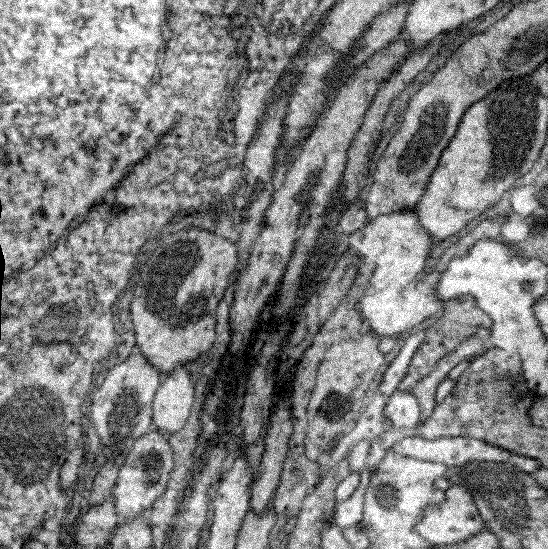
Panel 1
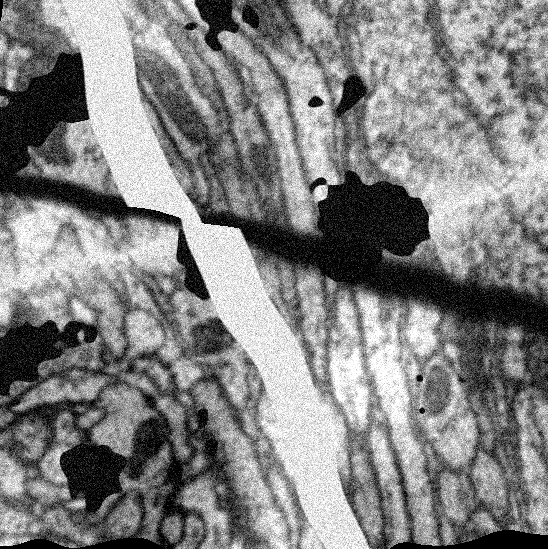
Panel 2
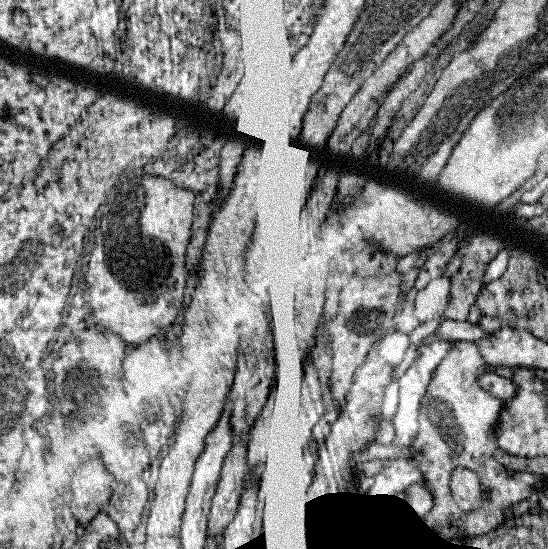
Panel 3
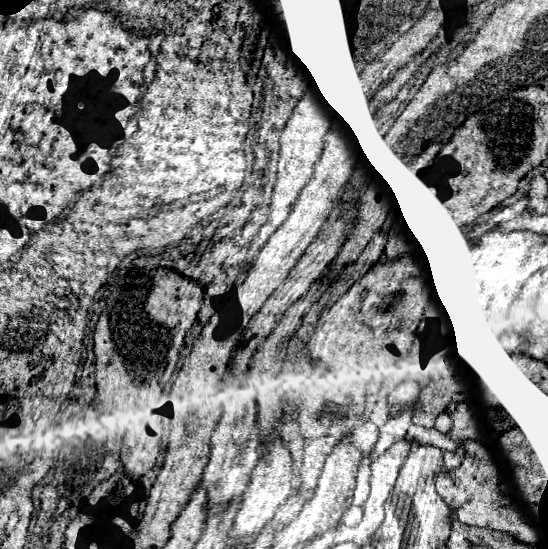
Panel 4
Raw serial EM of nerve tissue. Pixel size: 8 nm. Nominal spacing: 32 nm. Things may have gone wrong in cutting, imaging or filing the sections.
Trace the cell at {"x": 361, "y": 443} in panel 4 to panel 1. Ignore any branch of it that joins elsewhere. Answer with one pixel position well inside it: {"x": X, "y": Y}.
{"x": 358, "y": 458}

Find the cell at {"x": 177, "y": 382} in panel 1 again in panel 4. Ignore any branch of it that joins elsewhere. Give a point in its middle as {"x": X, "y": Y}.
{"x": 142, "y": 445}

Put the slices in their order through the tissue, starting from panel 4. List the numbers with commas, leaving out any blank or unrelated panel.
4, 3, 2, 1

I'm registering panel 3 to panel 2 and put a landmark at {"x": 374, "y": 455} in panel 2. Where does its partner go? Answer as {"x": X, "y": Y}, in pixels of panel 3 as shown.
{"x": 217, "y": 464}

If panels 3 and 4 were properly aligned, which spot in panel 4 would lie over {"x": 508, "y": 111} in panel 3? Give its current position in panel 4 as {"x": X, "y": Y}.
{"x": 495, "y": 119}

